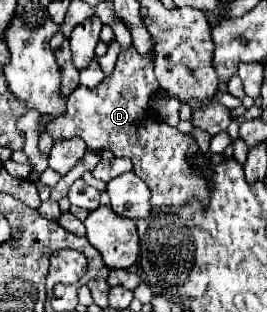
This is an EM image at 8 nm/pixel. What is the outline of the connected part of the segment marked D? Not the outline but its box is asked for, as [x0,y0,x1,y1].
[47,46,209,208]

